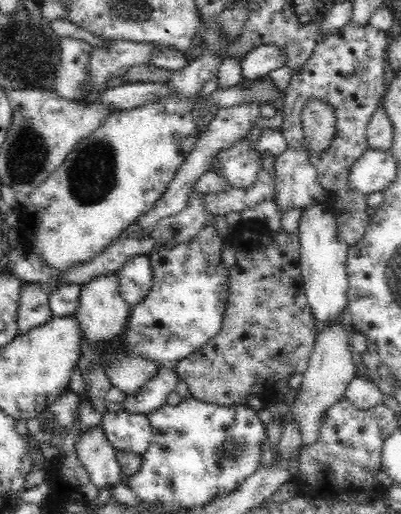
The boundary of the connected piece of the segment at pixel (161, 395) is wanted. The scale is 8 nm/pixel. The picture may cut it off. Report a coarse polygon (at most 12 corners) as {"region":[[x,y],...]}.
{"region":[[158,365],[137,394],[127,395],[121,408],[149,414],[167,404],[178,380],[175,369]]}

